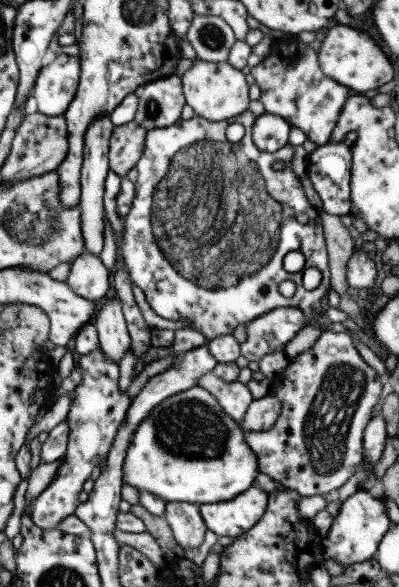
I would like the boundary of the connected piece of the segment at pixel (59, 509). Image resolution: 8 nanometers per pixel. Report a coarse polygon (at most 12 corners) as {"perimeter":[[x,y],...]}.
{"perimeter":[[97,348],[76,356],[82,383],[66,417],[57,477],[31,520],[55,530],[107,458],[131,405],[118,364]]}

